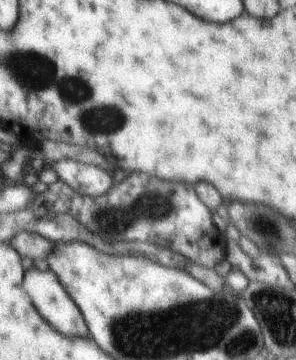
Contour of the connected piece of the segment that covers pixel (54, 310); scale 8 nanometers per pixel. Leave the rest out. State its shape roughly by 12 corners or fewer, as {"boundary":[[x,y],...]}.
{"boundary":[[42,265],[22,286],[59,333],[92,337],[59,275]]}

